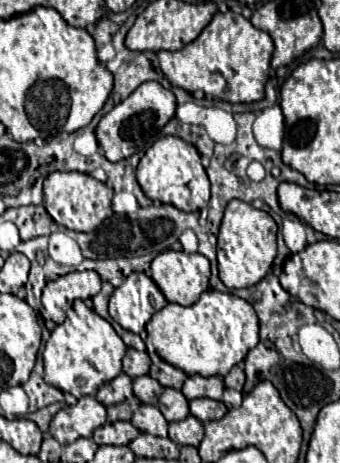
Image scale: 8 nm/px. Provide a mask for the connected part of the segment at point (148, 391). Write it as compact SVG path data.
M138 376L134 378L134 394L142 404L158 404L158 398L162 394L162 386L150 378L150 376Z

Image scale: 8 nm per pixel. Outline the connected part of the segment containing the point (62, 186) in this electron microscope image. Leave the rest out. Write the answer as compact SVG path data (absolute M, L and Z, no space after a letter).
M52 172L44 180L44 208L56 224L76 232L92 232L112 216L112 188L82 172Z

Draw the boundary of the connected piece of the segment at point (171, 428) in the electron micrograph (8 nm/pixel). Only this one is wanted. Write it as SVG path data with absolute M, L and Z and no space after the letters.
M188 416L180 422L168 424L168 436L180 446L200 446L204 438L204 426L194 416Z

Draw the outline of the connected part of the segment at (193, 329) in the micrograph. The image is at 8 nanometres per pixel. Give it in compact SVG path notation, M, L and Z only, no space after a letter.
M206 290L192 306L164 306L150 318L146 330L158 356L190 376L226 376L258 344L258 318L254 308L242 298L216 290Z

